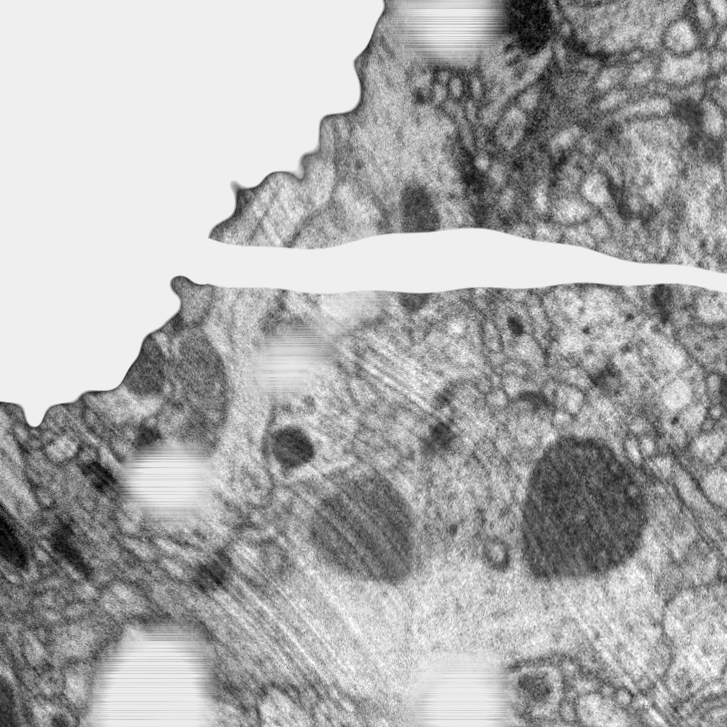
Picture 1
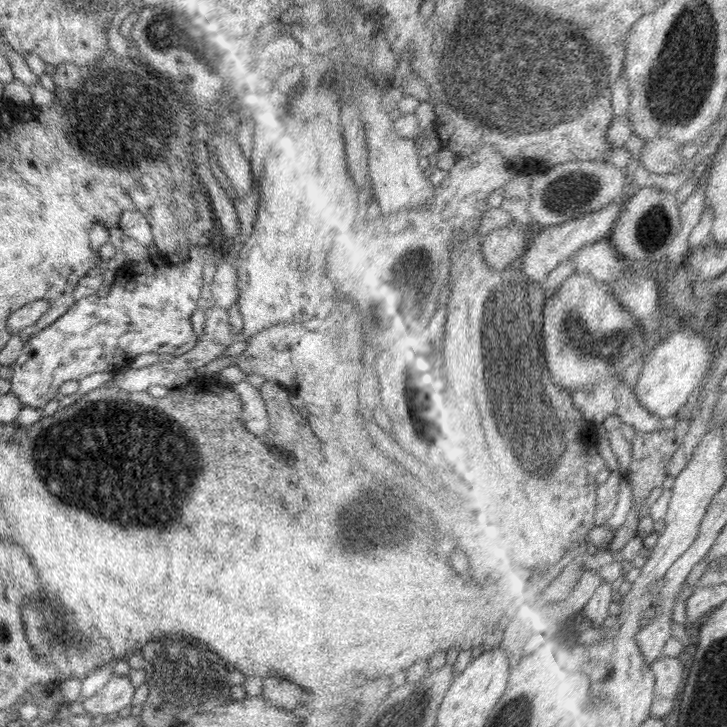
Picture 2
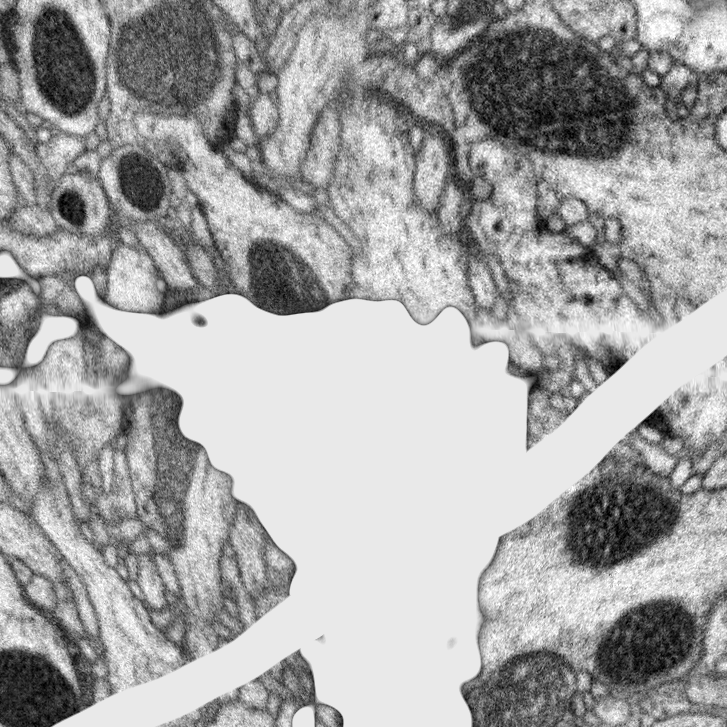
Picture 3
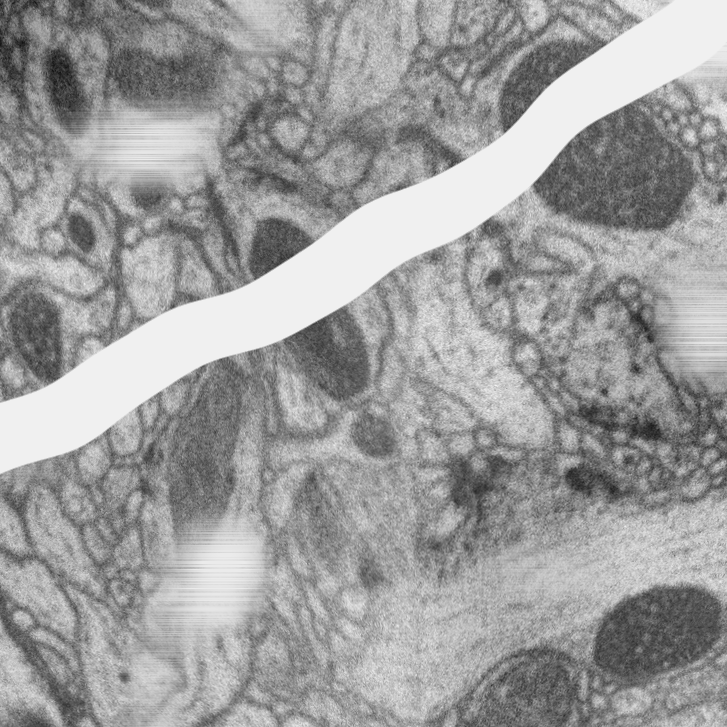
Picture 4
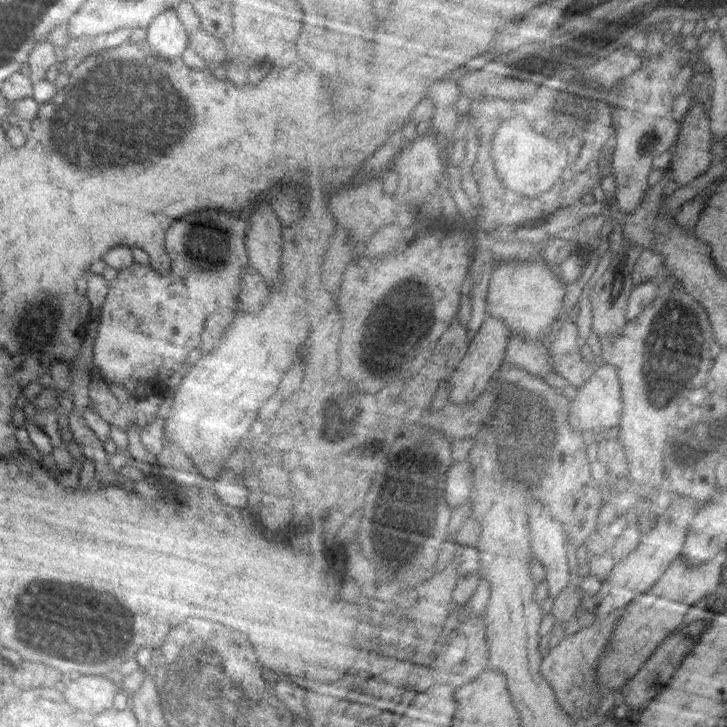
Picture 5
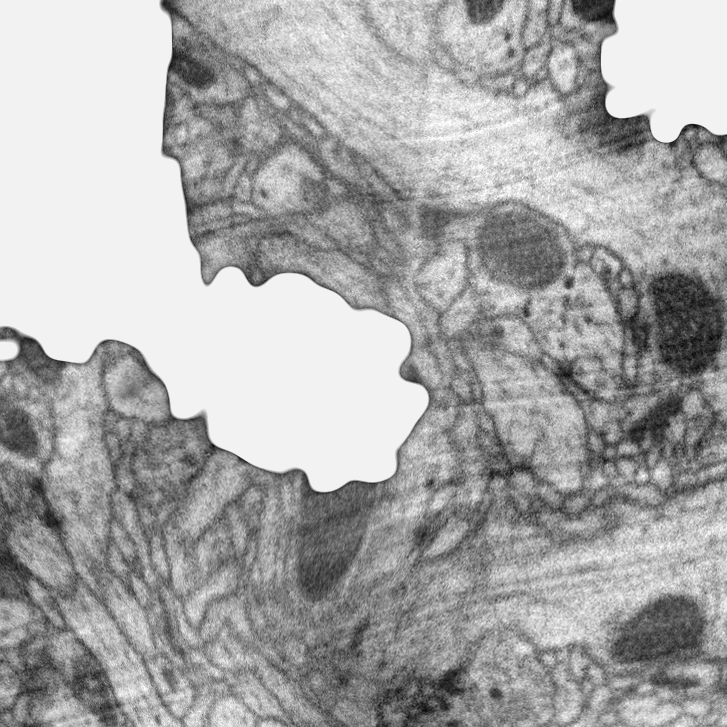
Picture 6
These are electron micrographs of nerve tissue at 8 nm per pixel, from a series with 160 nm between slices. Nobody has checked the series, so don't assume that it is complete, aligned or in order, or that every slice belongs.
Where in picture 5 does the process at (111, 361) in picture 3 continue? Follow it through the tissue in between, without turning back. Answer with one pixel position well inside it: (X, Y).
(529, 354)

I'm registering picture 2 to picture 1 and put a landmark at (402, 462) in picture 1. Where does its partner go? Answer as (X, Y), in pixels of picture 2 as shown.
(342, 448)

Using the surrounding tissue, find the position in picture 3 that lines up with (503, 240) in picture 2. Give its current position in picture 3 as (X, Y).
(186, 242)

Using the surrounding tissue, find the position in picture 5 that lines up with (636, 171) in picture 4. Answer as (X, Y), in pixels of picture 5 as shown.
(96, 126)

